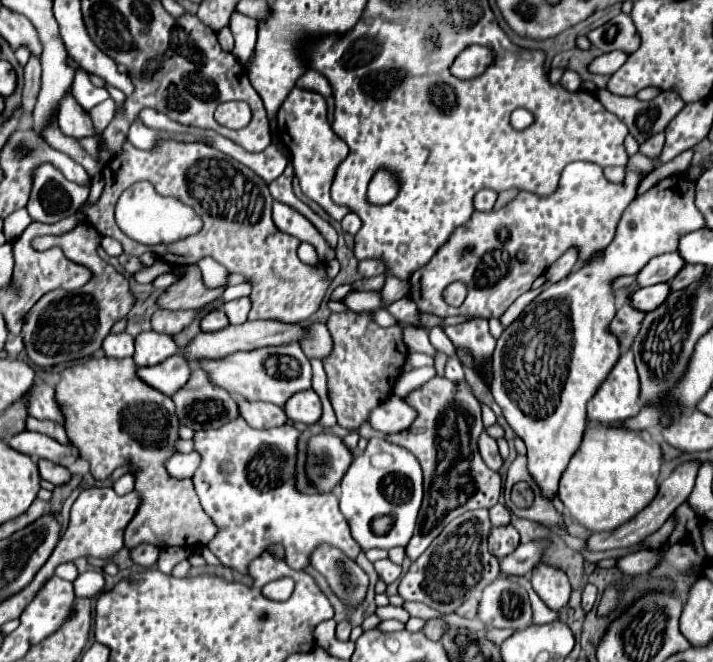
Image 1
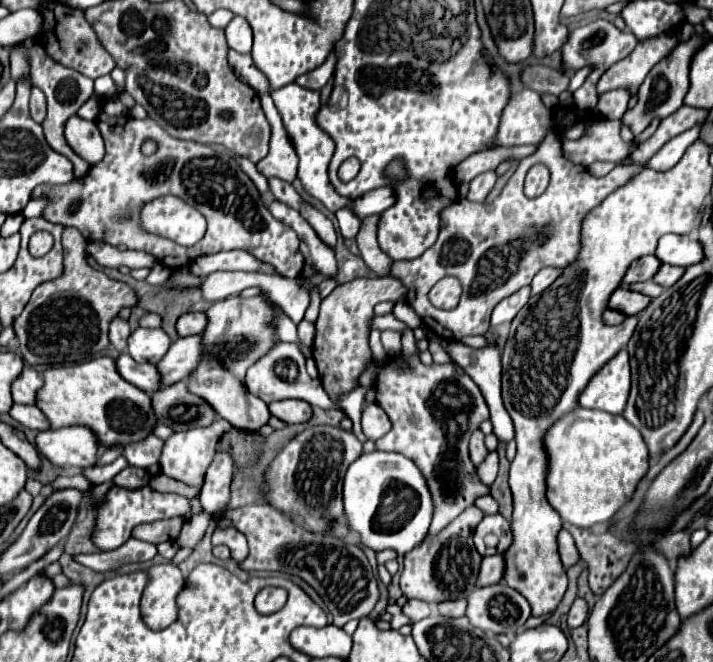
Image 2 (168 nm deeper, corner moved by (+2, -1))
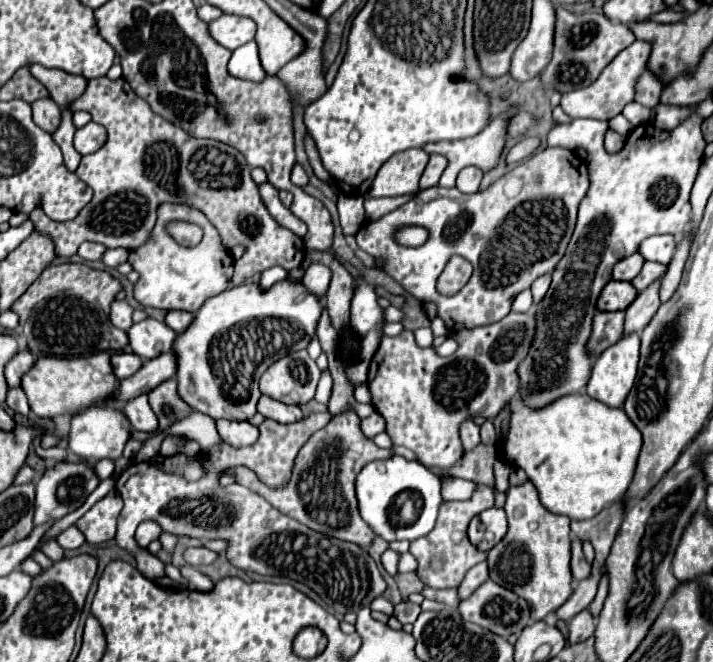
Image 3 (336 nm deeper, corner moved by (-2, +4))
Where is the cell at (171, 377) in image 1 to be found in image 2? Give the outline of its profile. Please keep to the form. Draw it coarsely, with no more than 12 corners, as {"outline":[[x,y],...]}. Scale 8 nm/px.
{"outline":[[128,353],[116,359],[122,379],[146,393],[160,389],[150,363],[134,363]]}

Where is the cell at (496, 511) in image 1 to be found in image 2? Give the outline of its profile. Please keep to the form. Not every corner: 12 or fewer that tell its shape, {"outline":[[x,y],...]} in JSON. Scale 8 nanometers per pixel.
{"outline":[[490,495],[474,501],[486,515],[498,513],[498,503]]}

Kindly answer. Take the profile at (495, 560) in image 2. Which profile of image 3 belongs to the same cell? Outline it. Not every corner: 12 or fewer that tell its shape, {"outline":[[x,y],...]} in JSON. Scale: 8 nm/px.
{"outline":[[476,564],[458,586],[460,598],[468,598],[488,580],[488,564]]}

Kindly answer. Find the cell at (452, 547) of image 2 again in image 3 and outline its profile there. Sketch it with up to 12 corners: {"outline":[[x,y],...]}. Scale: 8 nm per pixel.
{"outline":[[480,486],[466,502],[444,502],[434,530],[410,542],[416,574],[430,588],[458,588],[488,554],[466,528],[494,506]]}

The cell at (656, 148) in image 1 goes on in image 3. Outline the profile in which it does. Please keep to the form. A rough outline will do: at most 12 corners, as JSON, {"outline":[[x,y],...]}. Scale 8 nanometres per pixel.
{"outline":[[644,72],[634,100],[646,108],[660,104],[662,84]]}

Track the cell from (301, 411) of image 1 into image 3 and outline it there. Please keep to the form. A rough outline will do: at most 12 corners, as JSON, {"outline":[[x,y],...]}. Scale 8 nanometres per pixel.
{"outline":[[270,396],[260,398],[258,412],[282,424],[302,420],[302,408]]}

